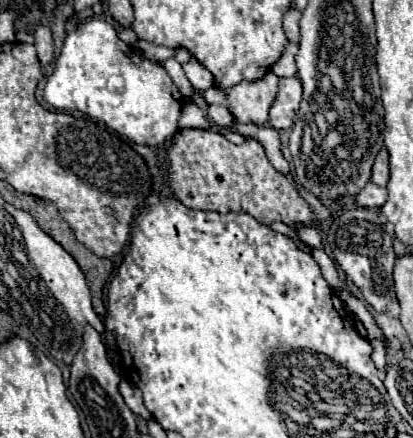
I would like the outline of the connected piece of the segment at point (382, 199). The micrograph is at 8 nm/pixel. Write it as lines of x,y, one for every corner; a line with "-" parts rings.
369,182
367,188
363,188
363,192
359,192
357,196
357,204
365,208
381,208
385,202
387,202
387,188
377,186
373,182

